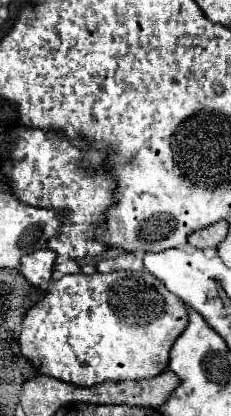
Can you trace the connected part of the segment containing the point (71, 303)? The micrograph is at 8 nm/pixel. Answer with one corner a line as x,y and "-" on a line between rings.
110,272
110,274
92,274
92,276
86,276
86,274
68,274
68,276
62,276
60,280
52,282
48,286
48,292
46,296
36,302
24,316
24,322
22,322
22,332
20,332
20,352
34,364
34,368
38,372
44,372
52,378
58,378
58,380
64,380
64,382
70,382
70,384
76,384
76,386
94,386
94,384
100,384
104,380
140,380
140,378
154,378
158,374
162,374
168,366
168,352
174,344
174,340
182,334
182,330
186,328
188,324
188,310
184,306
184,302
180,302
180,298
176,298
172,292
166,290
166,286
162,286
162,282
148,274
148,272

